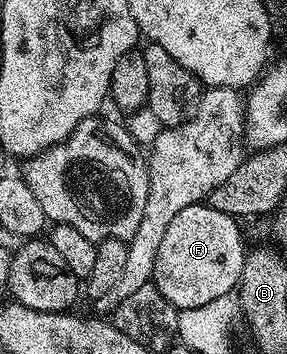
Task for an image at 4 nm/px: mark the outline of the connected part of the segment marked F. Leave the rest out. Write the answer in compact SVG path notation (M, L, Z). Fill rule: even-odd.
M206 202L181 209L181 213L169 221L161 249L157 249L153 282L161 297L184 311L197 309L197 305L209 305L209 301L217 301L217 297L232 294L239 286L249 252L248 245L243 244L239 223L236 216L221 213L221 209L213 209Z

